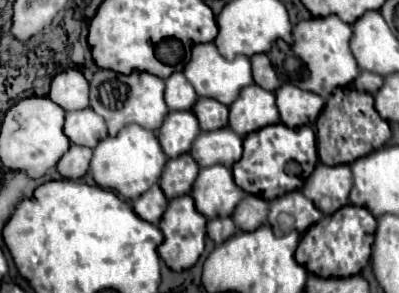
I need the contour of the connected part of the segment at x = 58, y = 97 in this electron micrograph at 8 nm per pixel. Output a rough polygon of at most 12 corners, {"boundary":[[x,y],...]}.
{"boundary":[[77,69],[59,73],[49,99],[65,111],[89,107],[89,83]]}

